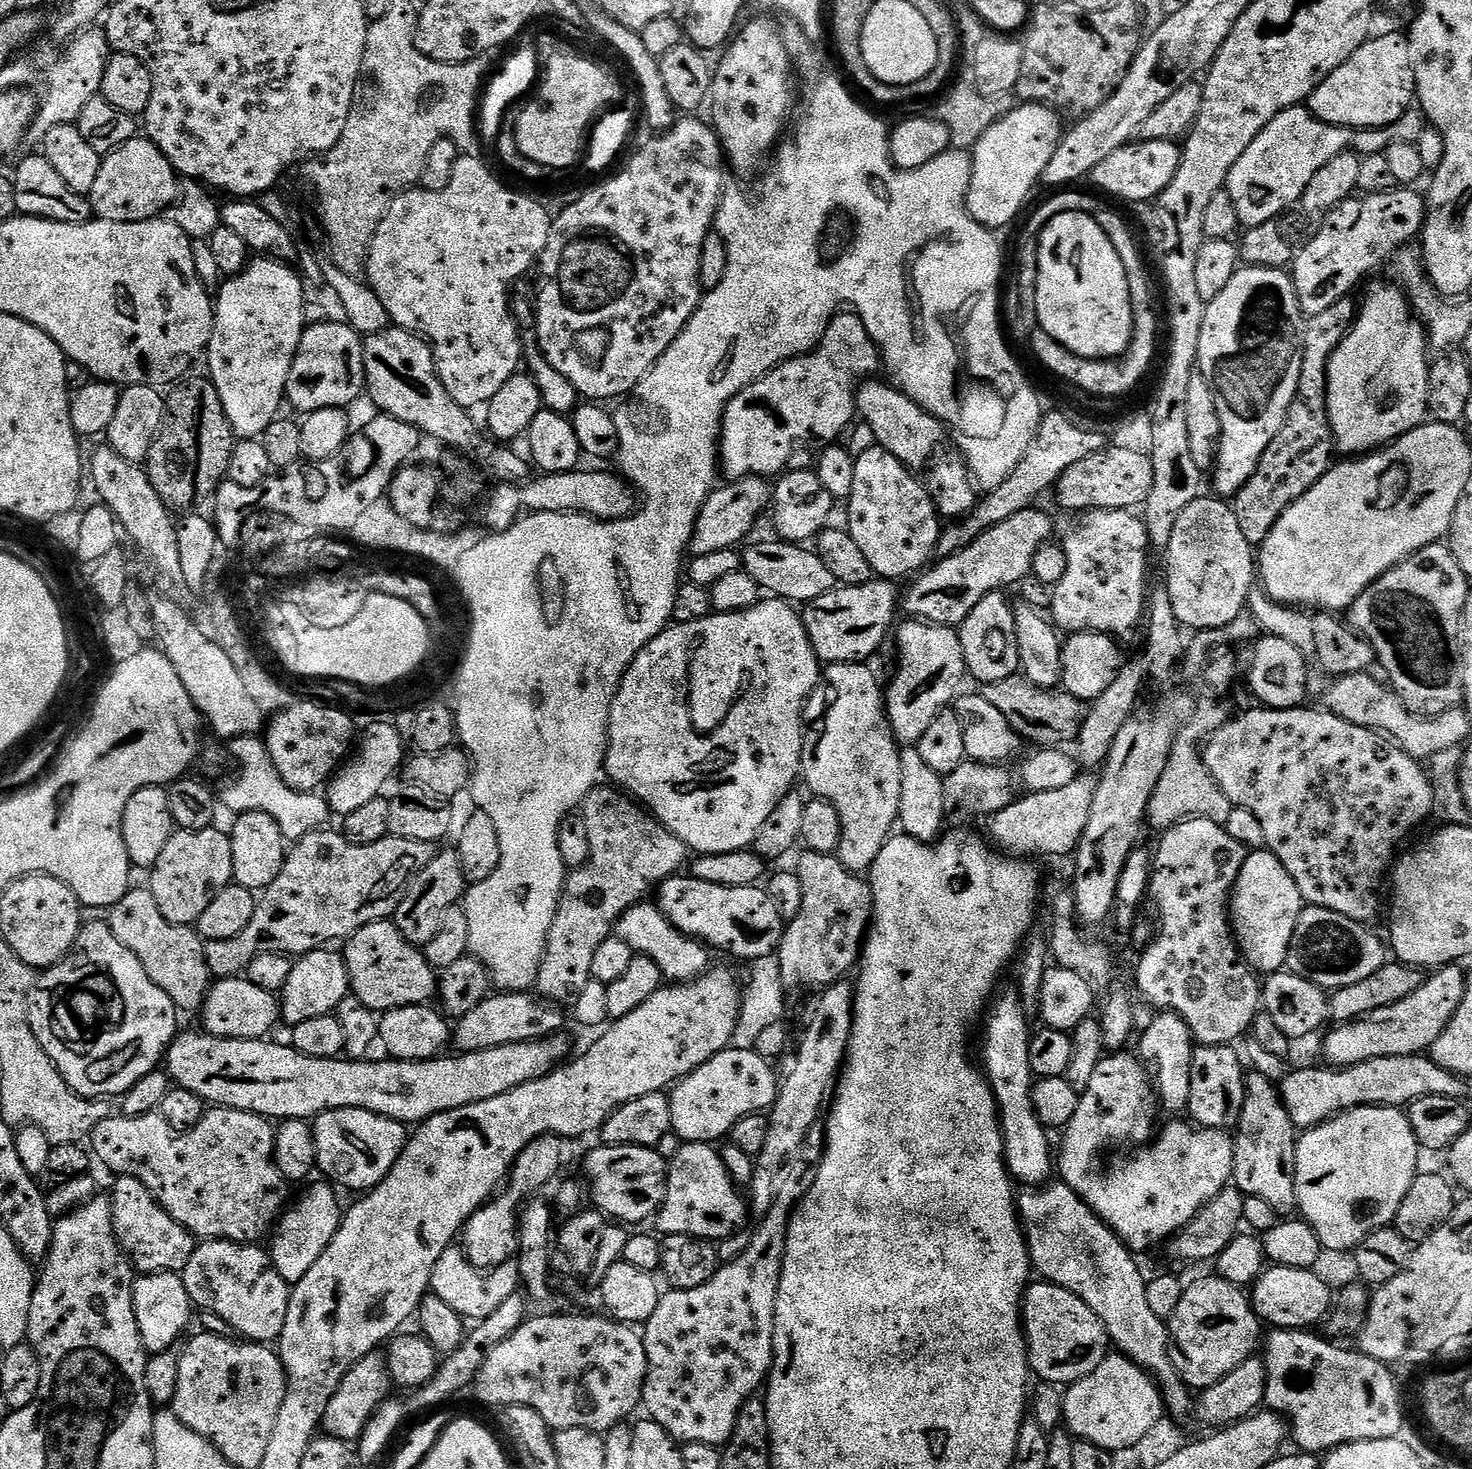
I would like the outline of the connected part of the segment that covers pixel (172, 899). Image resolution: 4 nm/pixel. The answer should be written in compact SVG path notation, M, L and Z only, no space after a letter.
M213 826L197 832L176 830L170 842L166 842L158 862L150 870L150 891L154 894L154 902L158 902L158 910L162 910L162 918L175 924L195 925L206 906L214 902L226 885L233 883L232 837L227 831L218 829Z

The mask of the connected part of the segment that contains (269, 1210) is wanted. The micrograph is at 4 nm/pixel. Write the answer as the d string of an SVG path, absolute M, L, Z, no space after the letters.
M219 1106L205 1111L202 1122L179 1134L174 1134L174 1130L159 1114L113 1114L98 1122L90 1137L90 1152L95 1159L97 1156L116 1176L138 1178L138 1182L150 1190L166 1214L170 1214L170 1218L174 1218L174 1222L181 1224L193 1237L204 1240L239 1240L245 1244L256 1244L264 1235L265 1239L286 1208L284 1199L288 1196L290 1184L272 1159L275 1145L276 1133L265 1117L237 1108Z

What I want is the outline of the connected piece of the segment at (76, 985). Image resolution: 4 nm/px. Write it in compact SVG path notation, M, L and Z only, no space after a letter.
M107 922L100 924L85 923L81 927L78 938L74 942L74 946L68 952L64 959L59 960L51 968L43 969L37 975L36 987L33 988L28 995L28 1017L30 1018L30 1026L34 1030L34 1034L38 1038L38 1042L42 1046L42 1050L46 1050L46 1054L54 1062L54 1066L62 1074L62 1078L78 1095L85 1098L112 1098L108 1096L123 1097L124 1093L130 1090L130 1086L134 1086L134 1082L138 1082L138 1078L146 1078L146 1074L157 1071L156 1064L165 1059L166 1053L173 1040L178 1035L178 1027L176 1028L176 1015L178 1009L174 1001L170 998L170 994L166 994L166 990L162 990L162 986L158 986L150 978L150 974L146 974L146 970L142 966L142 962L138 962L138 958L134 954L130 954L130 950L126 950L126 946L122 946L122 942L118 942L118 938L114 938L112 928Z

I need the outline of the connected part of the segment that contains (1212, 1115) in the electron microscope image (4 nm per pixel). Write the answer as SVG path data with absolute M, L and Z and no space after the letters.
M1202 1044L1193 1047L1190 1098L1186 1109L1191 1123L1202 1128L1235 1129L1244 1105L1246 1068L1242 1063L1241 1053L1234 1049L1235 1047L1227 1044Z

